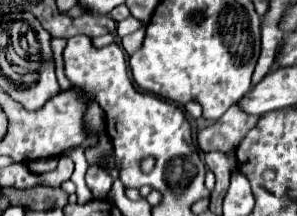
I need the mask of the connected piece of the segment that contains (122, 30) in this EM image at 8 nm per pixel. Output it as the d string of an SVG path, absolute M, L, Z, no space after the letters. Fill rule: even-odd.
M126 19L126 21L120 21L118 23L118 35L130 35L130 33L134 33L134 31L138 31L138 29L142 29L142 27L146 27L142 21L136 21L136 19Z

